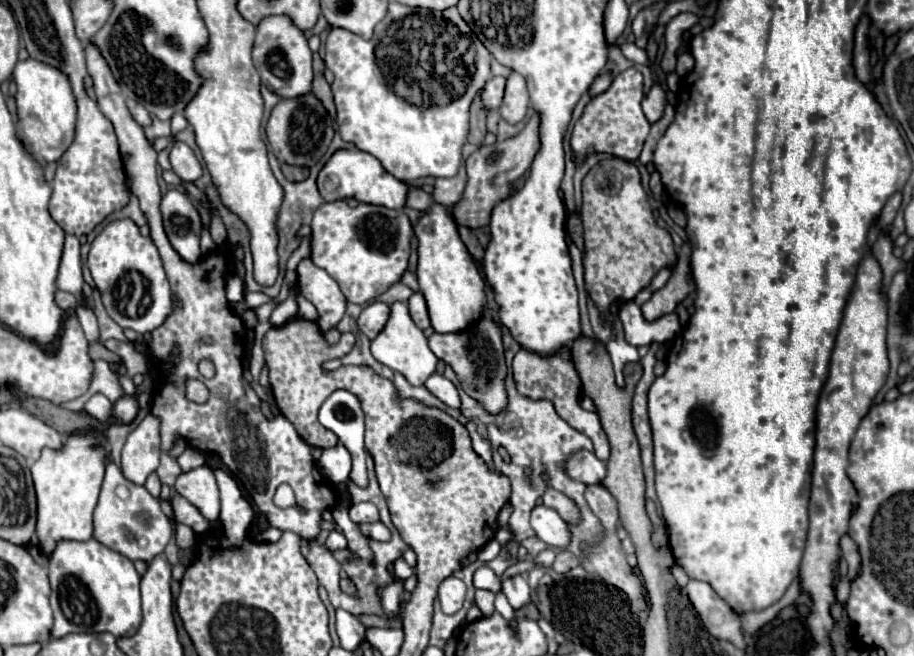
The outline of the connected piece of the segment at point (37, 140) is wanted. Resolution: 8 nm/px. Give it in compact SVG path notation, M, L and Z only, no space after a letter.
M27 58L25 62L17 62L15 72L13 72L13 80L15 80L15 84L17 84L15 100L17 100L17 114L19 114L19 120L17 120L17 134L19 134L19 140L29 148L29 152L31 152L39 162L47 164L47 162L59 160L59 158L63 156L63 152L69 148L69 144L73 142L73 138L75 138L77 102L75 102L75 94L73 94L69 76L67 76L65 72L61 72L59 68L51 66L51 64L45 64L45 62Z

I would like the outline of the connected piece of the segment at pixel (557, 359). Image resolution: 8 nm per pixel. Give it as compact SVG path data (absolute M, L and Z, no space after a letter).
M563 346L559 348L555 354L545 356L545 354L537 354L531 350L521 348L515 358L513 358L513 374L515 374L515 384L519 388L519 392L523 392L523 396L531 396L531 398L547 398L553 402L557 414L567 420L567 424L571 424L571 428L575 428L577 432L583 432L585 436L589 436L593 440L595 446L595 454L601 460L609 458L609 440L601 428L599 416L595 412L587 412L581 408L579 404L579 396L581 396L581 378L575 370L575 364L571 360L571 348Z

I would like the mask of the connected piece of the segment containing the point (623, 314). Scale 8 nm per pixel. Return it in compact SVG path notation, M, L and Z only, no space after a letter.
M629 300L621 306L619 320L623 322L627 342L631 342L635 346L645 346L645 344L653 344L653 342L663 344L667 340L673 340L675 334L681 330L679 316L675 312L661 316L655 322L647 322L641 314L641 308L633 300Z

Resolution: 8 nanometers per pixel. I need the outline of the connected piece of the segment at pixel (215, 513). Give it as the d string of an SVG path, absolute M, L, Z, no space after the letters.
M207 466L195 468L187 474L181 474L175 482L175 490L187 498L197 510L209 520L211 528L219 526L219 490L213 476L213 470Z

